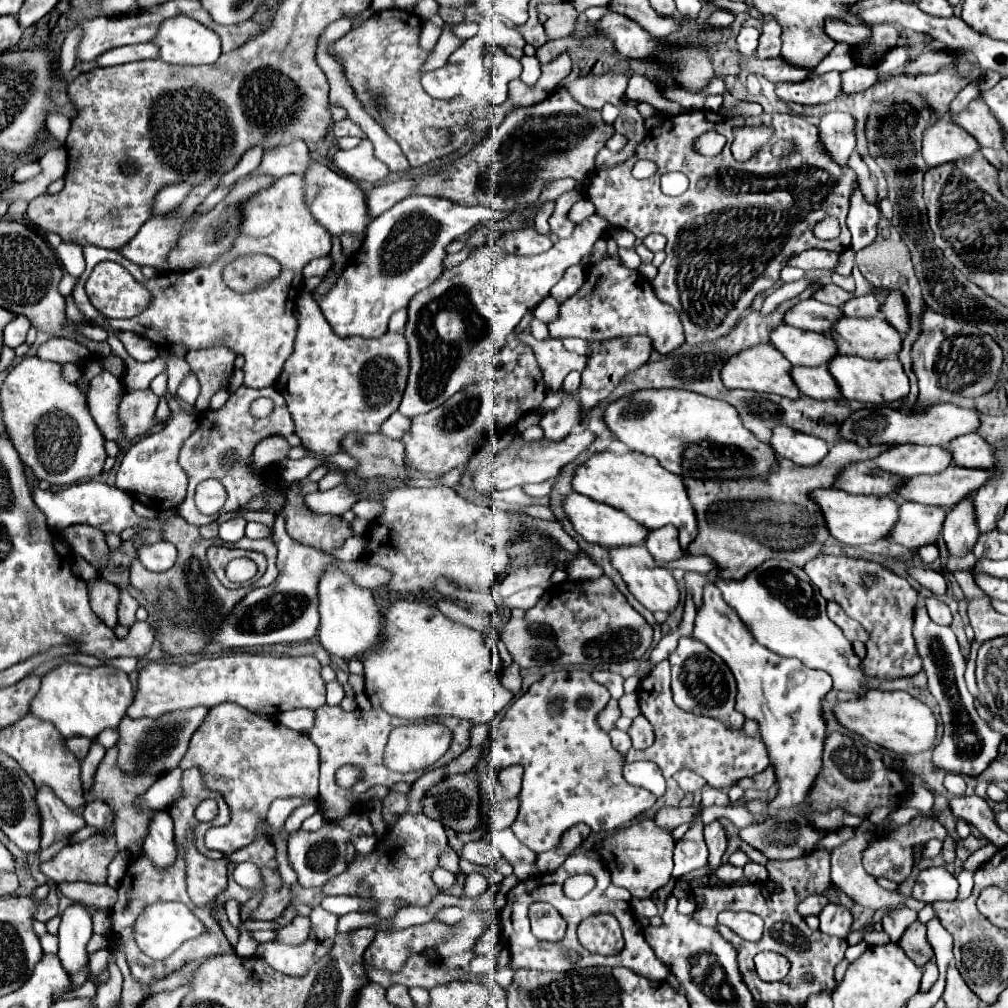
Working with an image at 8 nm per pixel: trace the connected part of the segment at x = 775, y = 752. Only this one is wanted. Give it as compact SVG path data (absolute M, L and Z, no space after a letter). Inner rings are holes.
M707 585L703 593L703 607L697 613L693 635L729 665L739 689L737 711L743 713L745 719L751 719L759 725L759 735L767 747L769 761L775 767L777 781L777 795L769 801L769 809L799 809L801 805L801 811L807 817L809 825L817 825L825 833L857 825L857 817L843 809L817 813L805 803L823 765L821 755L823 741L827 737L827 723L823 719L821 701L833 687L831 675L825 671L809 669L799 659L781 657L759 645L747 625L723 601L717 585Z

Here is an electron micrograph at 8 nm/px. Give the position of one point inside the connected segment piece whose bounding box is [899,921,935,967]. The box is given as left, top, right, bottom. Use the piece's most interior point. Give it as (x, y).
(914, 943)

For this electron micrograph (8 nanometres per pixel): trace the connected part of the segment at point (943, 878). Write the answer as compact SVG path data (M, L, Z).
M931 867L925 875L919 875L919 883L913 885L913 897L925 903L933 901L955 901L959 883L943 867Z

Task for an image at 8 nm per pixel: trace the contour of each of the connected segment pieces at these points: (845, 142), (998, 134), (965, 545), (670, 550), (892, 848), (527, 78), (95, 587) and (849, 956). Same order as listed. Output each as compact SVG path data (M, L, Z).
M827 113L819 123L823 145L839 165L847 165L847 157L855 149L855 117L849 113Z
M975 99L967 105L963 113L951 115L949 117L967 129L981 147L993 147L993 149L1005 149L1005 133L999 121L991 115L989 107L983 103L983 99Z
M967 497L967 501L955 505L955 509L951 509L947 515L943 539L951 557L965 557L977 543L979 533L975 533L975 515L971 513L971 501L973 497Z
M671 525L651 531L651 537L647 537L645 547L651 551L657 563L667 563L667 561L685 557L685 551L681 549L679 539L677 539L677 529Z
M919 815L917 819L913 819L909 825L903 825L895 831L889 833L889 837L877 837L875 841L871 841L871 845L863 851L863 865L865 871L875 877L885 877L885 879L907 879L911 869L913 869L913 847L919 843L927 843L929 839L945 839L947 837L947 829L933 821L931 817Z
M523 55L519 61L521 61L521 65L523 65L521 79L523 79L525 83L535 83L535 81L539 79L539 75L541 75L541 65L539 65L539 61L537 61L535 57L527 57L527 55Z
M97 577L93 581L87 581L87 589L89 589L91 609L95 611L95 615L101 617L109 627L115 627L117 625L119 587Z
M861 941L856 945L849 946L845 952L845 958L850 962L857 960L867 949L869 945L865 941Z

